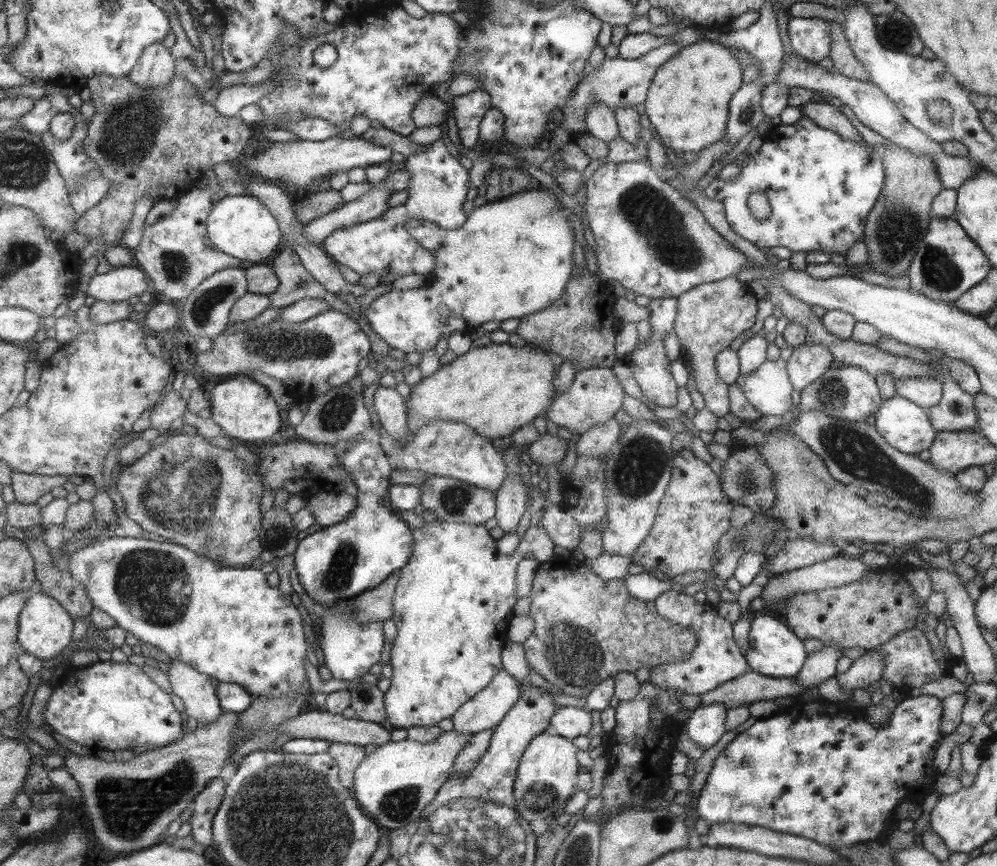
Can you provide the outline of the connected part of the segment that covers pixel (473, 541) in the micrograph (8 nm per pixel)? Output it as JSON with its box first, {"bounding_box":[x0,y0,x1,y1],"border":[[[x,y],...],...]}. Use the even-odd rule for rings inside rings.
{"bounding_box":[383,521,529,729],"border":[[[436,521],[435,523],[426,522],[424,525],[417,529],[412,530],[412,537],[414,538],[413,552],[411,552],[410,560],[405,567],[401,568],[400,577],[397,581],[393,600],[393,620],[396,626],[397,635],[393,640],[393,644],[390,650],[389,664],[392,668],[392,675],[390,678],[390,687],[385,691],[383,697],[384,711],[386,712],[386,718],[389,720],[389,724],[395,729],[411,727],[411,726],[435,726],[441,718],[451,718],[454,715],[455,710],[467,702],[469,699],[473,699],[482,688],[485,688],[487,684],[491,682],[491,679],[501,672],[501,644],[503,644],[503,616],[509,616],[509,610],[511,610],[511,604],[516,600],[513,600],[513,582],[515,582],[515,566],[518,566],[522,558],[527,558],[529,546],[525,544],[519,544],[515,548],[515,552],[511,555],[501,556],[497,550],[495,550],[495,542],[493,538],[487,534],[488,530],[485,530],[483,525],[477,526],[475,524],[461,524],[455,522],[443,522]]]}

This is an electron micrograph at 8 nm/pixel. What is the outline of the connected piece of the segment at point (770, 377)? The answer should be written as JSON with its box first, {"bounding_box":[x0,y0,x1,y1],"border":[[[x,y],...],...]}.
{"bounding_box":[737,358,795,418],"border":[[[780,358],[767,360],[755,371],[751,371],[749,376],[742,376],[737,381],[747,401],[762,416],[783,418],[790,409],[795,409],[791,402],[793,386],[786,371],[786,362]]]}

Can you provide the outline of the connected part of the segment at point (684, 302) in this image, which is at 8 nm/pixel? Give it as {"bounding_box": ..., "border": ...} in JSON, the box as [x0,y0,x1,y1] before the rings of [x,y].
{"bounding_box":[672,276,759,417],"border":[[[727,276],[723,280],[699,284],[676,299],[677,314],[672,330],[681,346],[681,357],[692,372],[695,388],[703,397],[706,410],[717,417],[730,412],[730,400],[727,384],[717,373],[716,355],[735,344],[743,332],[751,332],[751,328],[759,324],[759,296],[755,296],[751,284],[743,283],[739,276]]]}

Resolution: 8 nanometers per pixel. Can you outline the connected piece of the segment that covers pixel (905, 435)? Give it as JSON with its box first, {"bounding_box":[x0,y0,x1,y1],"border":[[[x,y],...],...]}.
{"bounding_box":[872,396,939,455],"border":[[[893,396],[882,402],[881,407],[874,413],[875,419],[872,425],[878,435],[886,440],[891,448],[910,455],[917,455],[921,450],[927,450],[934,439],[939,436],[930,424],[930,416],[921,407],[900,396]]]}

